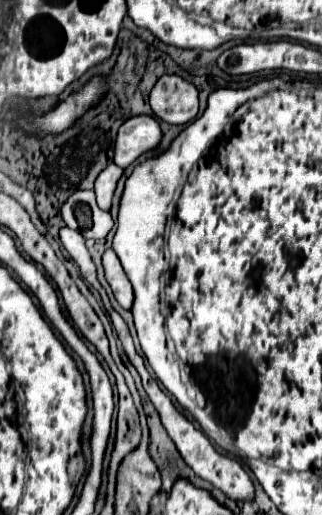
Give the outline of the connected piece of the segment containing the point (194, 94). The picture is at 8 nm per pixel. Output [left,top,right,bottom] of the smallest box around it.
[150,75,198,125]

